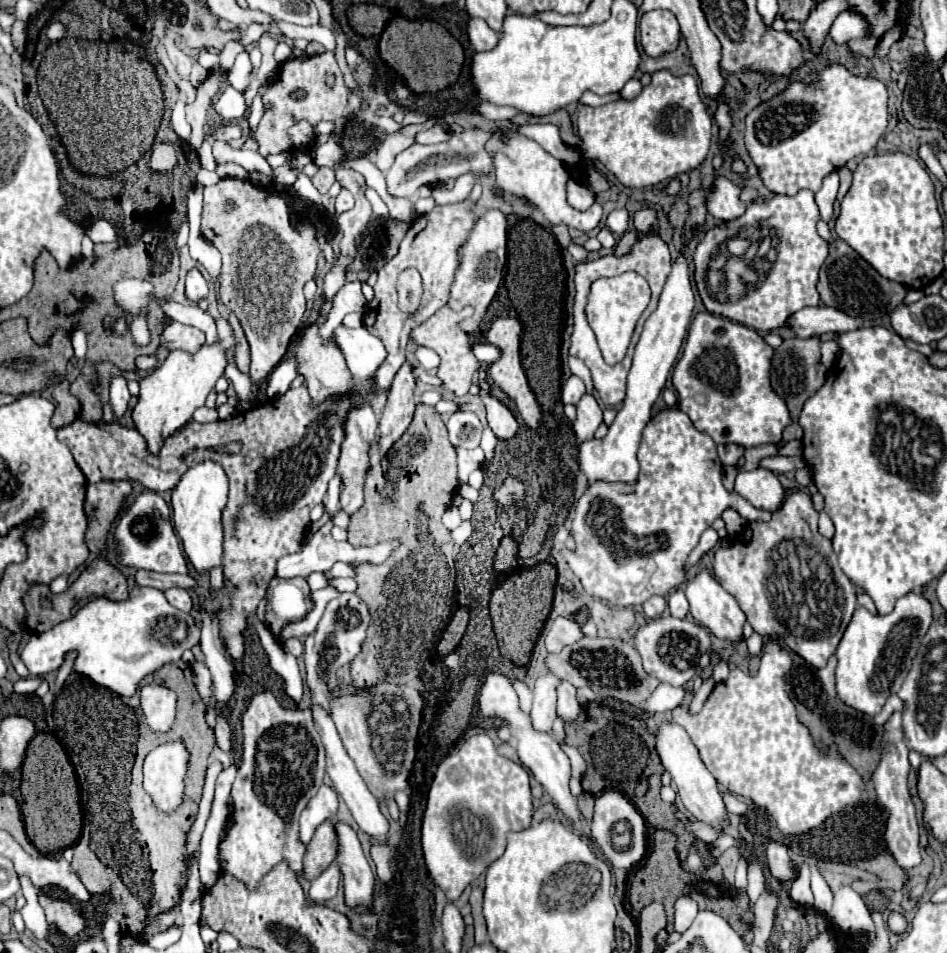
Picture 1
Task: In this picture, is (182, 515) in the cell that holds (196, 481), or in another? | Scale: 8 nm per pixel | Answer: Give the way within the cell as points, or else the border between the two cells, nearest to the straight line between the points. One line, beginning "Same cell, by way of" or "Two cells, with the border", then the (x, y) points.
Same cell, by way of (185, 516)

